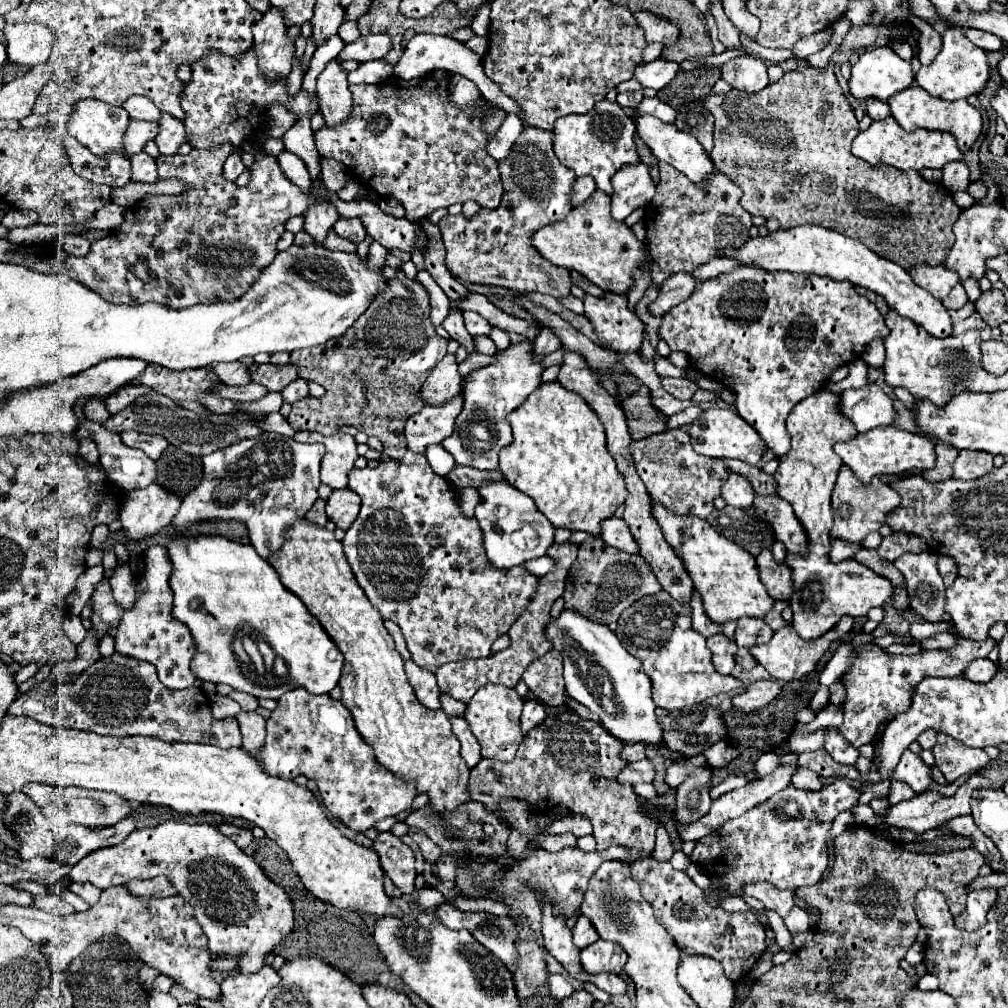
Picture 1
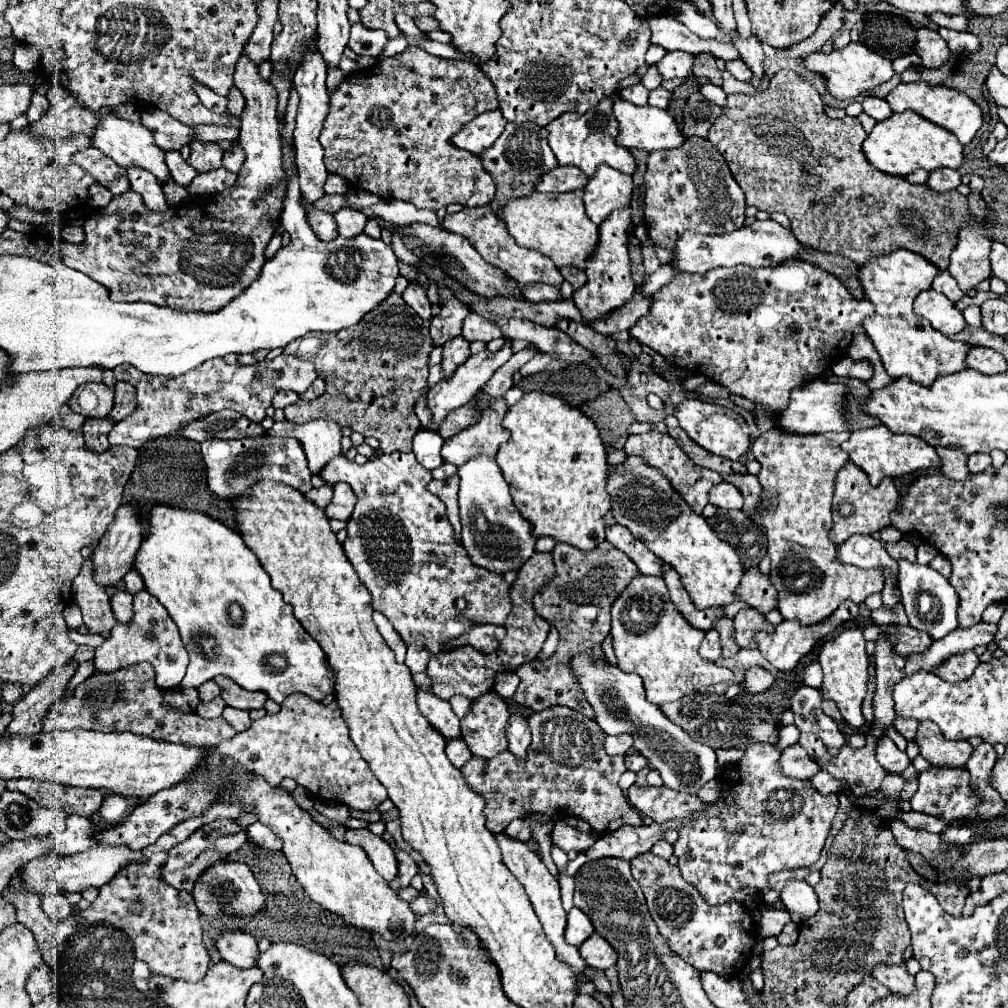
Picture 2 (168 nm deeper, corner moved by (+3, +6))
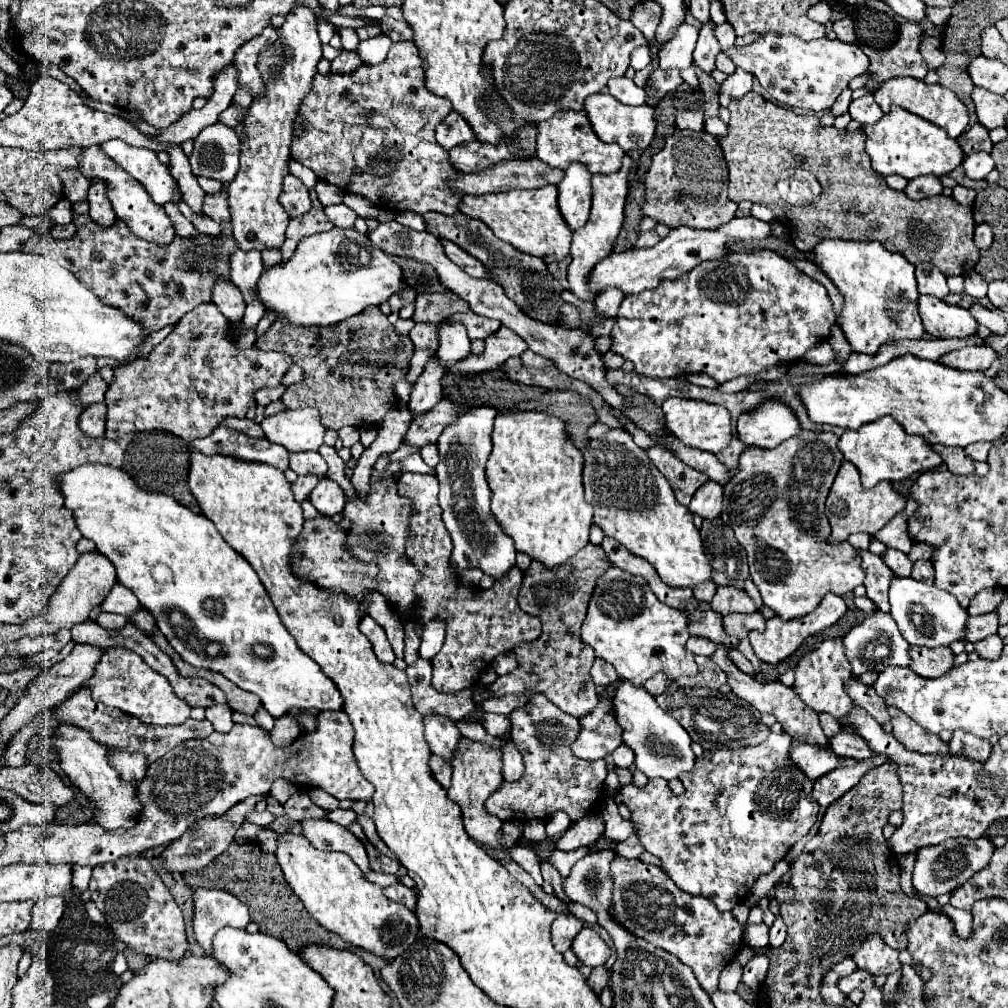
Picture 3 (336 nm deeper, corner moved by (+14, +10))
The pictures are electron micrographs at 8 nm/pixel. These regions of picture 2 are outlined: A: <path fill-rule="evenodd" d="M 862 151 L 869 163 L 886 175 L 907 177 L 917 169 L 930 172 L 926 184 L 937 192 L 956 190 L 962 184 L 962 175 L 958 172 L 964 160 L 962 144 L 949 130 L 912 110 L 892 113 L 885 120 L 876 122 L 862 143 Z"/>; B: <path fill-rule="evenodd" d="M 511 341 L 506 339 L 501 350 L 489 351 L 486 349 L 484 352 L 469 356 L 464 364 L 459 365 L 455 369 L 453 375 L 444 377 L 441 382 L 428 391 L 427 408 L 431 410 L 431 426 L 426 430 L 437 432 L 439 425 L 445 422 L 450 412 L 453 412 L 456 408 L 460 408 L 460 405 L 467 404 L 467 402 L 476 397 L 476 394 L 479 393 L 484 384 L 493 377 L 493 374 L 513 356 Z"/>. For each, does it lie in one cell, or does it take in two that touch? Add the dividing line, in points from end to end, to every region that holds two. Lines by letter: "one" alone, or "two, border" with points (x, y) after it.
A: two, border (957, 169), (945, 166), (937, 167), (930, 173)
B: one

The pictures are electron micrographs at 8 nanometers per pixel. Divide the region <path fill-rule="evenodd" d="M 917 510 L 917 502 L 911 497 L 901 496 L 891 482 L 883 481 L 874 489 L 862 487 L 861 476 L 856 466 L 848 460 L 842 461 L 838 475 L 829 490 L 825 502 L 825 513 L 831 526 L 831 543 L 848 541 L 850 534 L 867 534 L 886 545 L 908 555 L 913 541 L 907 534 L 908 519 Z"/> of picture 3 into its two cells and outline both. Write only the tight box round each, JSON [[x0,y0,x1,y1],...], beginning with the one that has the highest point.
[[825,459,907,543],[871,497,917,555]]

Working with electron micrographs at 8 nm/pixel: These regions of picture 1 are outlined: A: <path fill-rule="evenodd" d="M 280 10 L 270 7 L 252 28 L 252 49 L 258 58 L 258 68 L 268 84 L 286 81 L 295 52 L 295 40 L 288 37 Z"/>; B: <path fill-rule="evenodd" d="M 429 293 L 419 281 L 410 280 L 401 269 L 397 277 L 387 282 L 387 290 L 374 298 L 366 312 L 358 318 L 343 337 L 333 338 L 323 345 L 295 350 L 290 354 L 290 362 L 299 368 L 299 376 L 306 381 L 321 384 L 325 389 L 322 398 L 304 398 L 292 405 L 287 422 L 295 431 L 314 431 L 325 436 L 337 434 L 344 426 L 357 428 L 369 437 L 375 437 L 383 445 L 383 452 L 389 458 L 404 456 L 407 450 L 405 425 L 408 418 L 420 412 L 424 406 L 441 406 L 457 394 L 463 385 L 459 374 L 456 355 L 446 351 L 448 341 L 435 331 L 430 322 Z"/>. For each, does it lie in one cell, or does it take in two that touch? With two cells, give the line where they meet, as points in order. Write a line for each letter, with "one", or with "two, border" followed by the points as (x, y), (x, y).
A: one
B: two, border (447, 353), (431, 368), (420, 388), (419, 395), (426, 404)

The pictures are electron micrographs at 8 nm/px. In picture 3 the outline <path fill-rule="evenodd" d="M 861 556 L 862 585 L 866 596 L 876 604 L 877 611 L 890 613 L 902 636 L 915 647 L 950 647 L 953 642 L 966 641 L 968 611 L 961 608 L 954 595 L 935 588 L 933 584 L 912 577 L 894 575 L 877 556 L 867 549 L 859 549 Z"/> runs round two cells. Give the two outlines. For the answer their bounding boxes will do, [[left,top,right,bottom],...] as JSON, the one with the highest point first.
[[859,549,894,613],[889,575,968,647]]

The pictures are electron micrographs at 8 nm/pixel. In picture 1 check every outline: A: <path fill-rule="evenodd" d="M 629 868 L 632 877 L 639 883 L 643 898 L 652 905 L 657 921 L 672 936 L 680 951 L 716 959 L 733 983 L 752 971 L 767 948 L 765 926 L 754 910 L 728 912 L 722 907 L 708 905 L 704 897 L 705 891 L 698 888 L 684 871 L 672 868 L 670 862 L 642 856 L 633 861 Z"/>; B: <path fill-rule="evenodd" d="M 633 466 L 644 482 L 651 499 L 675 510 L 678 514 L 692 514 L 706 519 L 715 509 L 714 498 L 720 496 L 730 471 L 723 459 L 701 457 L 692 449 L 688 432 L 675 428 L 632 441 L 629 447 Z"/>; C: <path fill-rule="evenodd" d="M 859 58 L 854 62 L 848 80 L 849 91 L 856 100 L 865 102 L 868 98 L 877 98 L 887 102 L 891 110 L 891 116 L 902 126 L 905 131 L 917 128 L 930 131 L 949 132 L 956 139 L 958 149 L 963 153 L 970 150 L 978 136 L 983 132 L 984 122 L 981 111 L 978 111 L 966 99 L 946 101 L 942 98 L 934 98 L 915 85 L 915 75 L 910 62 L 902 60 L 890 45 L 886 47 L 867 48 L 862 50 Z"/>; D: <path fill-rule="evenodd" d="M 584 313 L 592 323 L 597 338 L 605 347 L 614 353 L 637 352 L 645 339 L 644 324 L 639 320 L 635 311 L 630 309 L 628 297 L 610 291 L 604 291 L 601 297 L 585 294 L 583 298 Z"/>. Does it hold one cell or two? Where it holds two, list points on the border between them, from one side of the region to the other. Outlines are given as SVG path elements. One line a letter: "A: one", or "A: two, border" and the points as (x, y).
A: one
B: one
C: two, border (914, 84), (894, 93), (887, 101)
D: one

